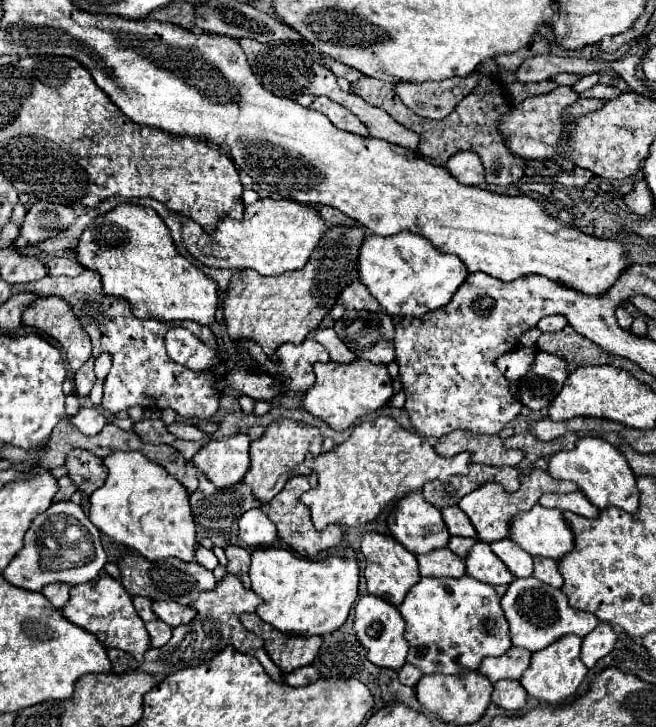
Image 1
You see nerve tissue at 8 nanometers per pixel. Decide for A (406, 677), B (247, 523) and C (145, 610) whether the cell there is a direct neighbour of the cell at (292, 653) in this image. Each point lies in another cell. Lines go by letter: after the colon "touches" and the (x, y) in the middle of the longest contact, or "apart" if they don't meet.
A: apart
B: apart
C: apart

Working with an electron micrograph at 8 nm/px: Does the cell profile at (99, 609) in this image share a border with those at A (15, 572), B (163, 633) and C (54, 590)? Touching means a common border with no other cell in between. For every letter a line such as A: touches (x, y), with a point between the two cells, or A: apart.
A: touches (87, 581)
B: touches (148, 634)
C: touches (67, 600)

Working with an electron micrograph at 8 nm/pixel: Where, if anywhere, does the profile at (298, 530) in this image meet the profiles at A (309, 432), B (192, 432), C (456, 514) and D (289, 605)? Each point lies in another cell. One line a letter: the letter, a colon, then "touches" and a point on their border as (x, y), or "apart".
A: touches (285, 484)
B: apart
C: apart
D: touches (298, 554)

